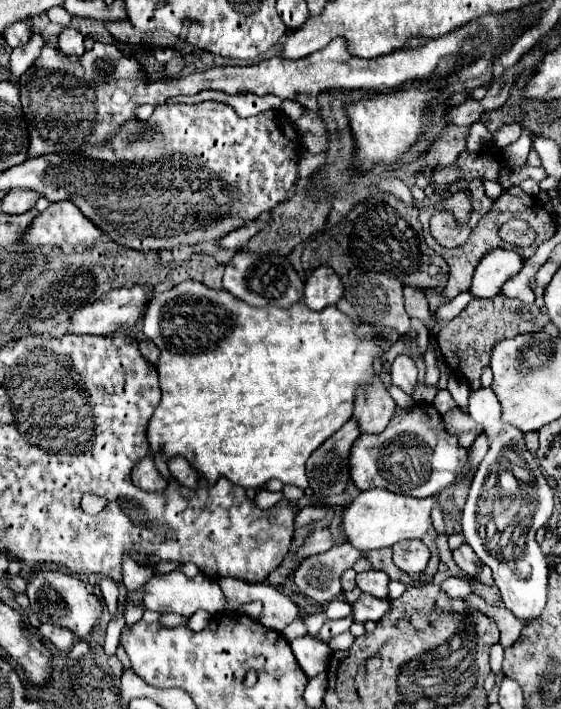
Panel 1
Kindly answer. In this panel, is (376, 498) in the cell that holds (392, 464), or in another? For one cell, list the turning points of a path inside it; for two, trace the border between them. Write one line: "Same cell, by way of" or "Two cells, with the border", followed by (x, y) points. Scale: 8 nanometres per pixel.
Two cells, with the border (361, 492), (373, 488), (384, 488), (392, 491), (392, 493), (399, 493), (415, 497), (416, 499), (438, 496)

